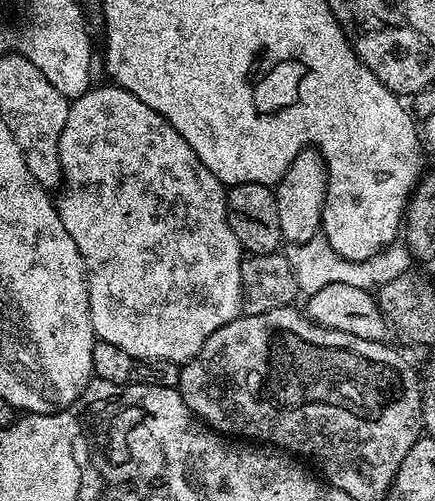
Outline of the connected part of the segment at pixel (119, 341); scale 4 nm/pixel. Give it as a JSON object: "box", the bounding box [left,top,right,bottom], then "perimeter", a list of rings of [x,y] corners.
{"box":[54,85,242,363],"perimeter":[[[98,85],[89,88],[87,93],[69,104],[66,127],[62,127],[62,139],[58,143],[62,188],[59,190],[60,198],[57,196],[54,201],[62,219],[62,227],[66,227],[70,239],[74,239],[78,247],[80,258],[84,260],[90,299],[90,323],[99,340],[114,343],[114,347],[126,351],[126,355],[134,355],[140,361],[183,363],[202,351],[202,343],[206,343],[206,339],[210,339],[210,335],[214,335],[218,327],[230,323],[242,313],[242,250],[234,231],[230,231],[226,187],[208,170],[206,163],[202,163],[202,159],[194,155],[194,147],[190,147],[190,143],[186,143],[186,139],[182,139],[182,135],[178,135],[178,131],[174,131],[174,127],[170,127],[170,123],[166,123],[166,119],[162,119],[158,111],[146,107],[142,99],[130,95],[130,91],[121,89],[118,85]]]}

